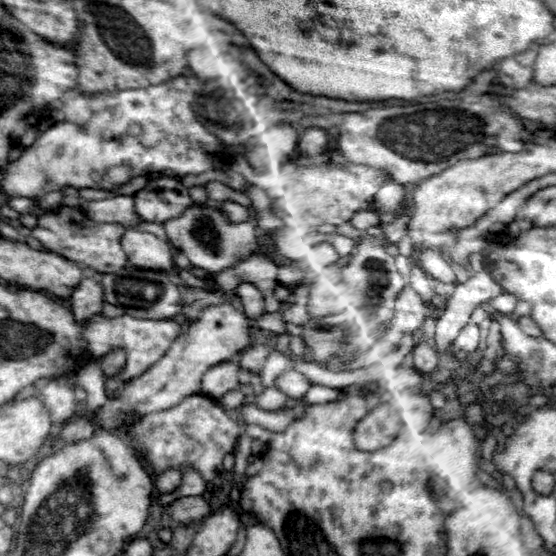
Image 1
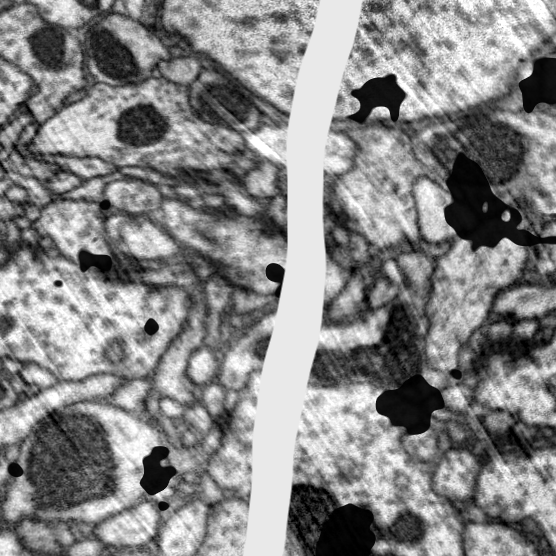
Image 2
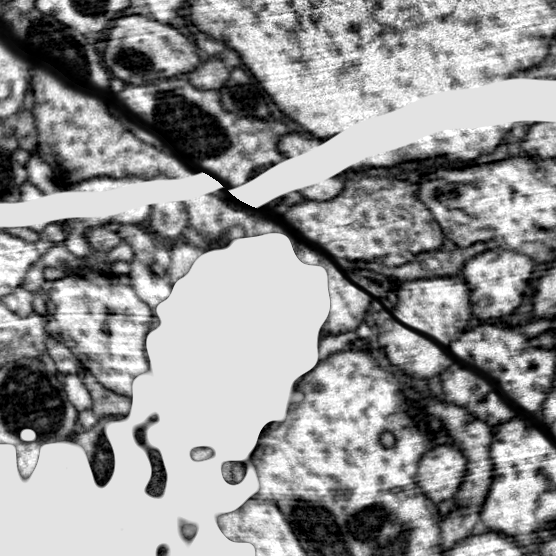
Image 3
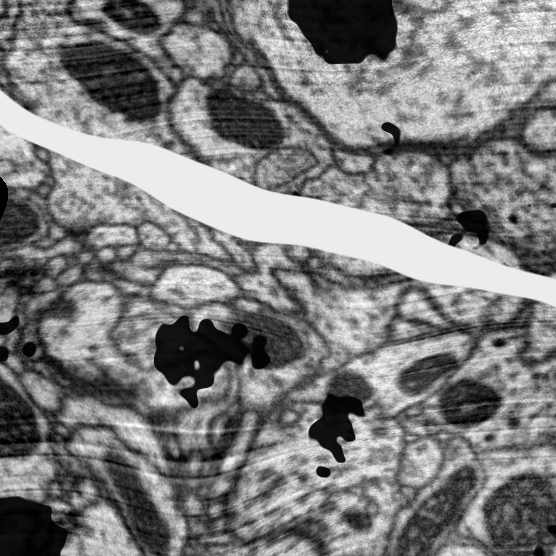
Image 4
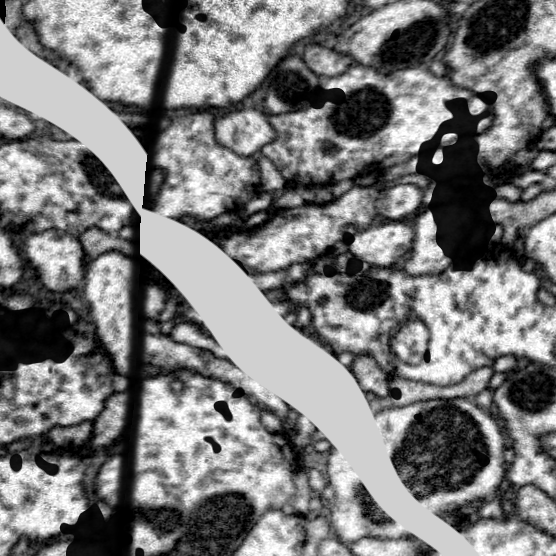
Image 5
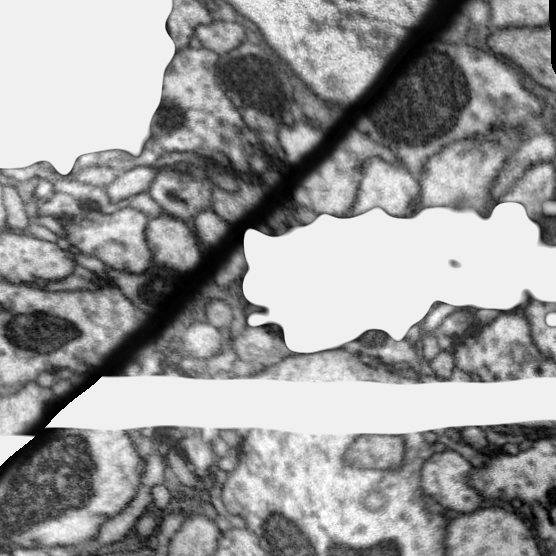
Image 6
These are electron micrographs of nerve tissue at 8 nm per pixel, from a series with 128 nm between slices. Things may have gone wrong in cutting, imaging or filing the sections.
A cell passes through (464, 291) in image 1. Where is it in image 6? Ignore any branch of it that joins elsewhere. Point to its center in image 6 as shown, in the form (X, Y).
(430, 347)

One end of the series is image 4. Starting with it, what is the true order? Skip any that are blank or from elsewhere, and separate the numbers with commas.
4, 3, 5, 2, 6, 1

